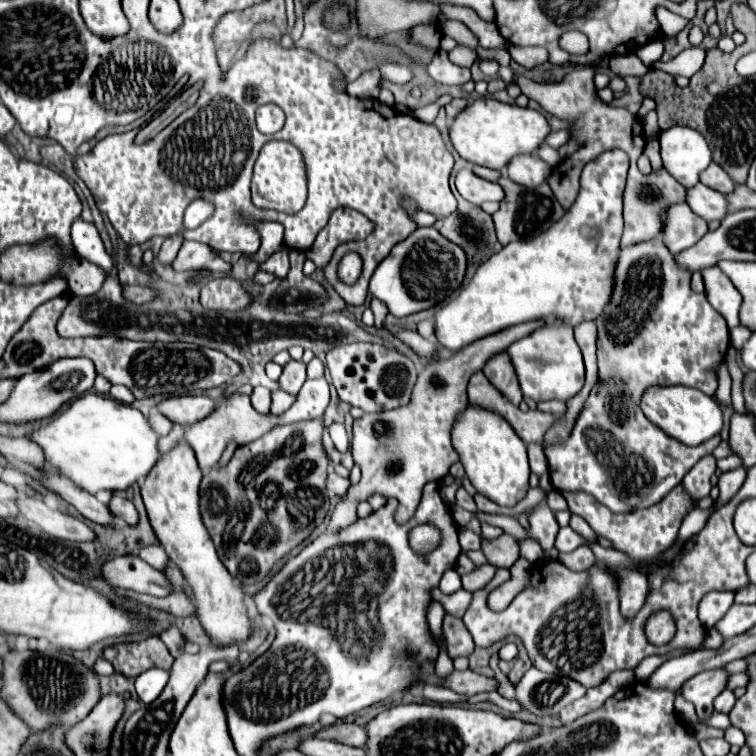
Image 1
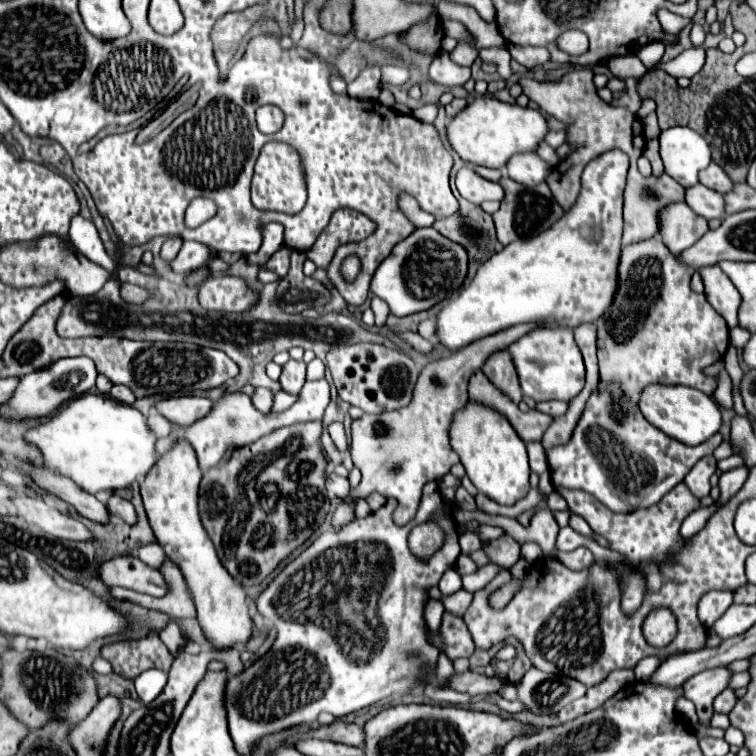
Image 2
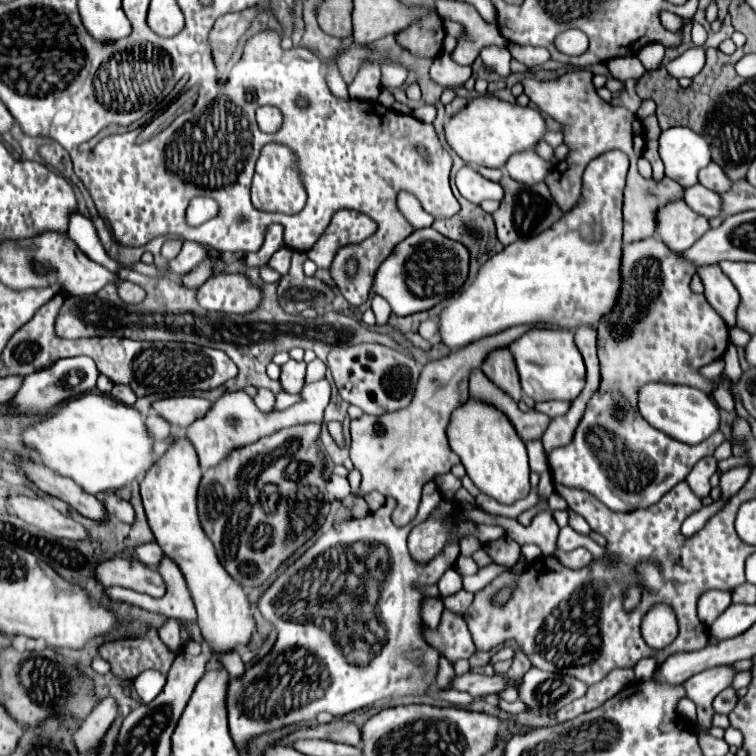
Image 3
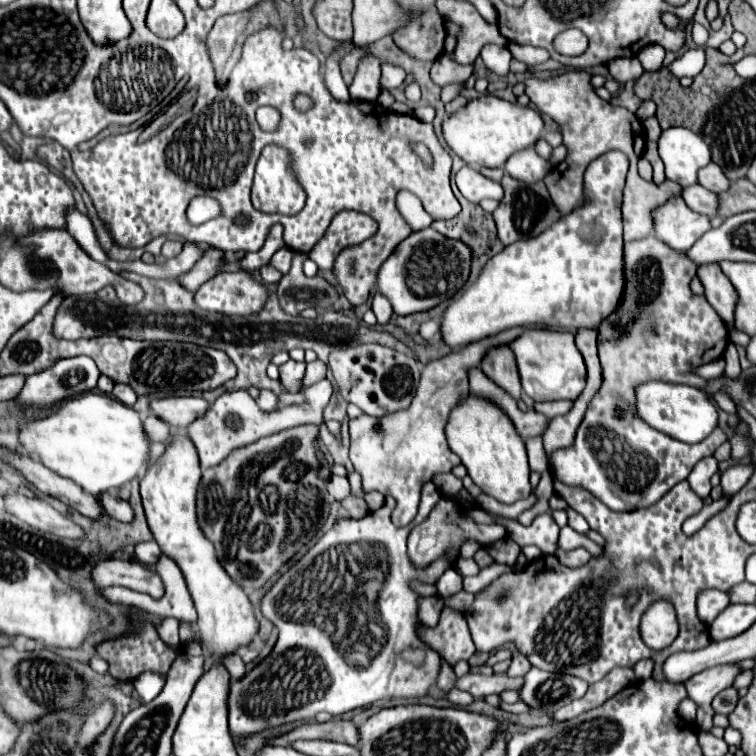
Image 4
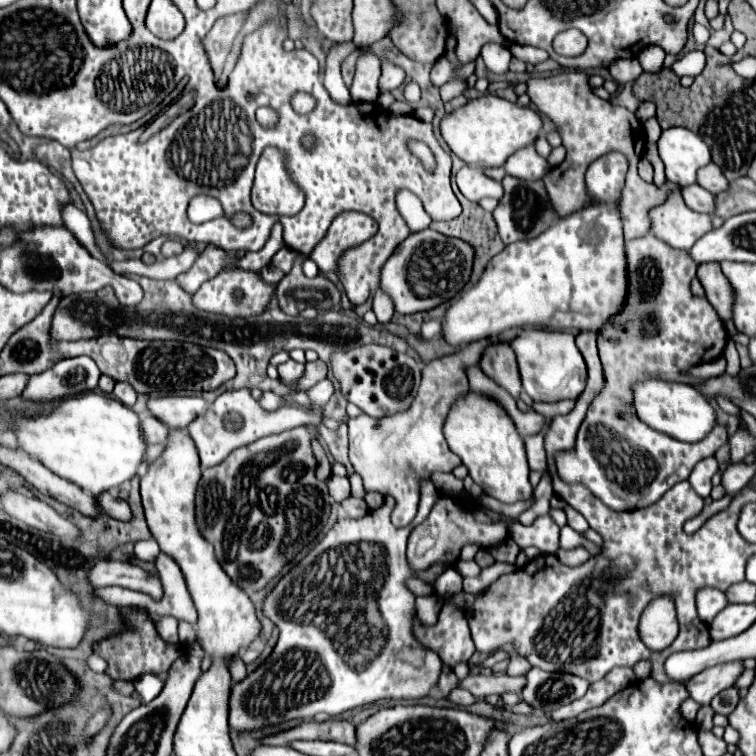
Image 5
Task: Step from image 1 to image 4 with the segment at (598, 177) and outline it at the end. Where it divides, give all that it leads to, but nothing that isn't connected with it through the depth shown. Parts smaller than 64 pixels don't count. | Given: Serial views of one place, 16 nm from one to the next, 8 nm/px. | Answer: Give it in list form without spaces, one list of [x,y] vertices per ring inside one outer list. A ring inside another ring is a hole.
[[[612,150],[592,160],[584,172],[584,200],[570,214],[562,216],[548,232],[532,240],[518,240],[492,256],[480,270],[476,282],[462,290],[462,296],[446,306],[440,318],[440,336],[450,348],[462,348],[486,336],[500,334],[514,326],[552,326],[562,330],[576,330],[582,326],[598,328],[598,324],[616,310],[622,278],[622,190],[628,172],[628,158]]]

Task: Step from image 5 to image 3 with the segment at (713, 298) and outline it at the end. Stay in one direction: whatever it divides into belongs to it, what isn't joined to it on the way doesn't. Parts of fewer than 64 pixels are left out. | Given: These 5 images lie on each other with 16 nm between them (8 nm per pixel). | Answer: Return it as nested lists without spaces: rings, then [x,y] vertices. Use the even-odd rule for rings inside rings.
[[[712,264],[708,268],[698,270],[702,284],[706,288],[704,296],[710,302],[710,306],[726,320],[728,328],[736,326],[736,310],[740,304],[740,294],[732,286],[730,278],[720,270],[718,264]]]

